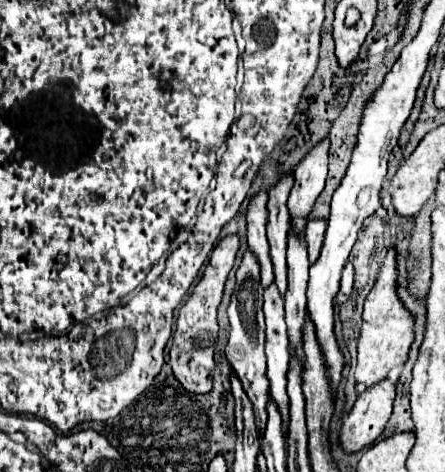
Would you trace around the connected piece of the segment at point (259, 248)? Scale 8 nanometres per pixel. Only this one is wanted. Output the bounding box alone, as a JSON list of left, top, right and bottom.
[246,192,274,288]

